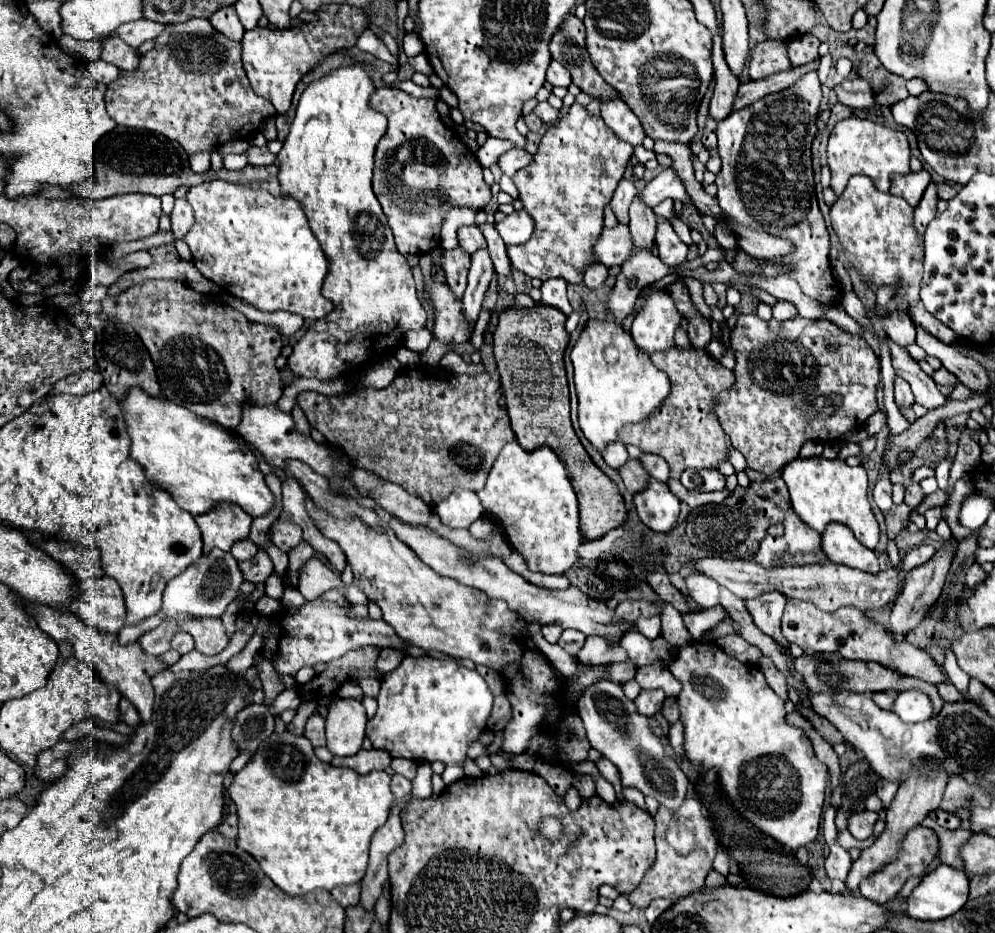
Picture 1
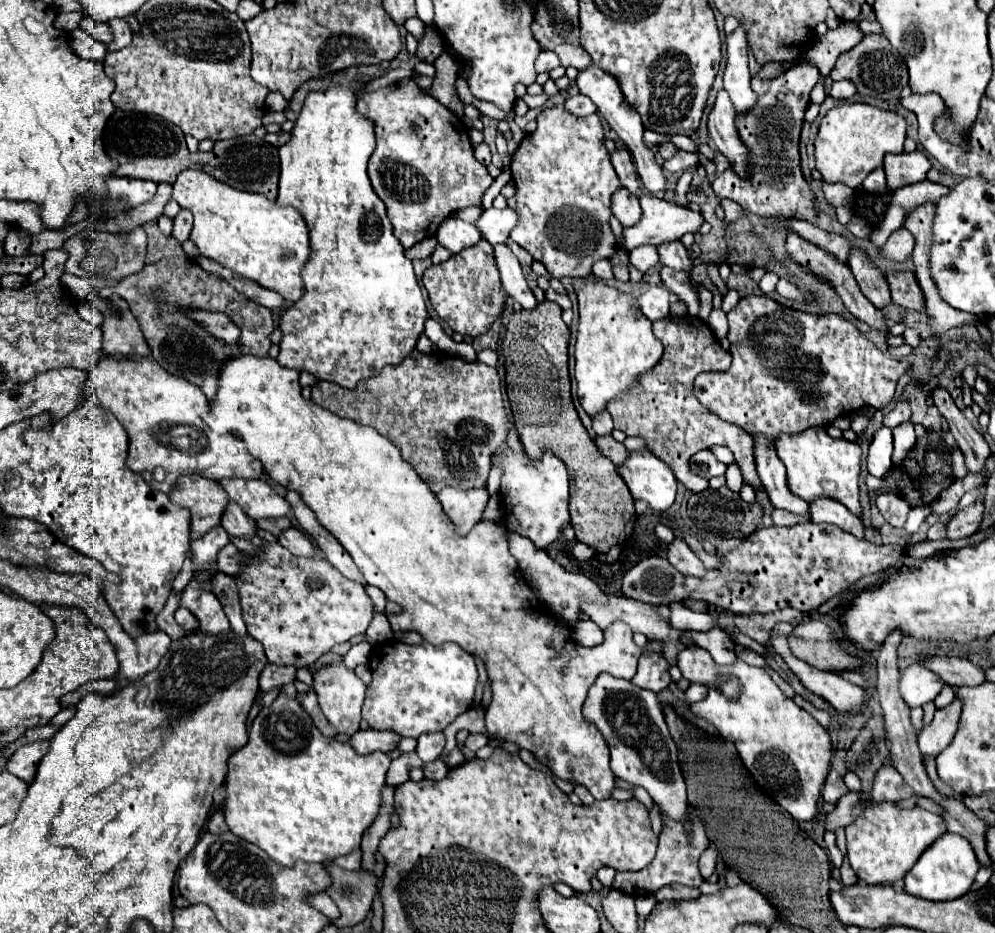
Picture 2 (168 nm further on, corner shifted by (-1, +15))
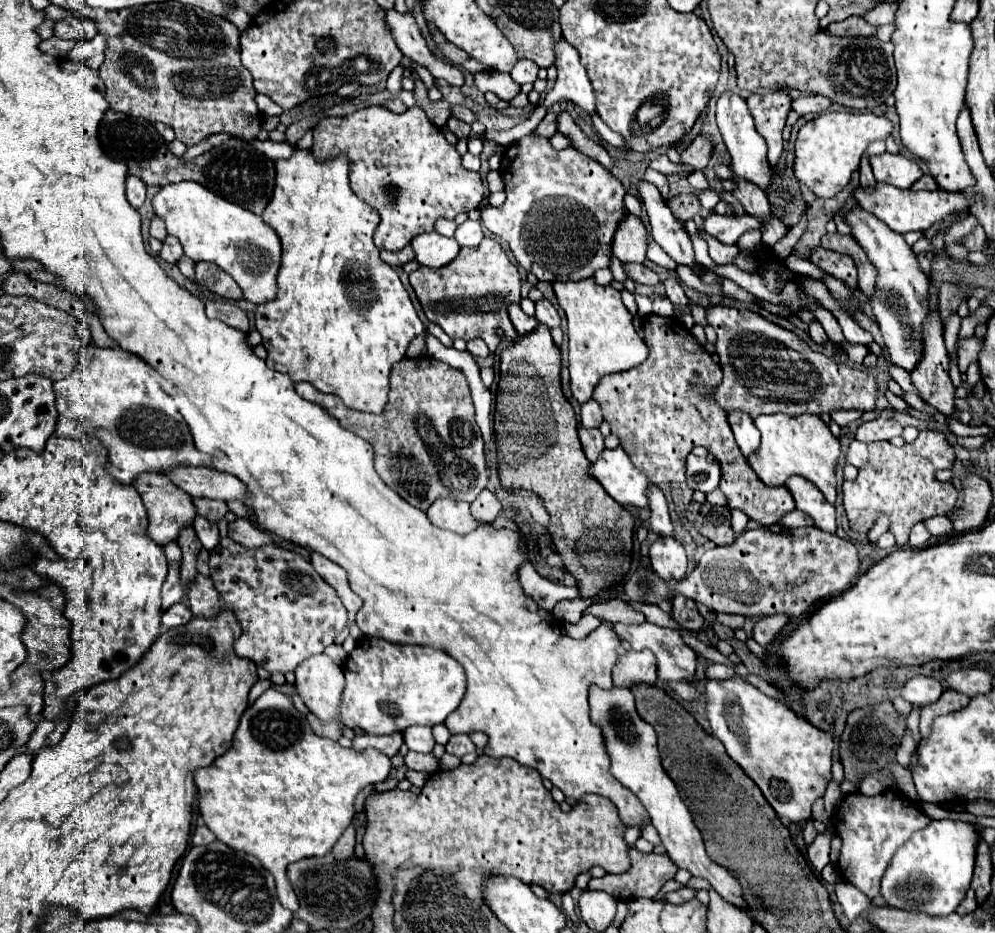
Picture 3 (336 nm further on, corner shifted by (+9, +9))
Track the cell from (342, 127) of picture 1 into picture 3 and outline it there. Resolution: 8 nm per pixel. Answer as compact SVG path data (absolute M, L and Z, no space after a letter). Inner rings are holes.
M297 151L291 159L275 163L277 183L263 221L275 229L281 241L281 267L277 273L277 297L259 303L255 327L263 335L267 365L285 373L293 383L307 381L321 393L337 395L347 407L379 415L389 395L389 373L405 357L413 337L425 333L425 325L403 289L397 273L373 247L373 231L379 223L377 209L365 205L349 187L345 155L317 163L311 151Z

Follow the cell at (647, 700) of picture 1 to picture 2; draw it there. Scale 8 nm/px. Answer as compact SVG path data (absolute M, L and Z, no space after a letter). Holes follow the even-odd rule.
M645 651L639 659L639 669L637 669L637 673L631 681L637 687L649 689L653 693L667 689L669 683L671 683L671 677L669 677L669 671L667 671L667 661L659 653Z

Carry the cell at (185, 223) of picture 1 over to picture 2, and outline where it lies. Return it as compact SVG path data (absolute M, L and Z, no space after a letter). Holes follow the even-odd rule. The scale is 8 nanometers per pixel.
M181 209L173 219L173 237L183 243L185 239L189 239L191 229L193 229L193 213L189 209Z

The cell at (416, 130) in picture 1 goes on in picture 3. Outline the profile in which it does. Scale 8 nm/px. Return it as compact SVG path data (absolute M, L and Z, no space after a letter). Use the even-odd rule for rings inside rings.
M365 107L365 109L359 109L359 111L355 111L355 113L351 113L351 115L345 115L345 117L325 117L325 119L321 119L321 121L317 123L317 127L313 129L313 147L311 147L311 151L313 151L313 155L315 155L317 161L335 159L335 157L341 155L341 153L347 155L347 161L349 161L349 183L351 183L353 193L355 193L357 197L361 197L365 203L369 203L371 207L375 207L375 209L379 211L379 215L381 215L381 223L377 225L375 233L373 233L373 243L375 243L375 247L379 247L379 249L401 251L405 245L411 243L413 237L417 237L417 235L421 235L421 233L431 233L431 231L435 231L435 221L437 221L437 219L455 219L459 213L467 213L467 211L471 211L471 209L477 209L479 203L481 203L481 199L483 199L483 181L481 181L479 173L477 173L477 171L467 171L467 169L461 165L461 155L457 153L455 145L447 143L447 139L443 137L441 129L435 127L419 107L411 107L411 109L407 109L407 111L401 113L401 115L397 115L397 113L393 113L393 111L385 109L385 107Z

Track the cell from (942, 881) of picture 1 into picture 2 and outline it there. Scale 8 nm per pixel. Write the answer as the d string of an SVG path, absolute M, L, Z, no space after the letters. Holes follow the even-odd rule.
M945 833L943 837L939 837L939 841L935 841L935 845L925 849L923 857L905 875L905 891L909 895L929 901L951 901L969 891L977 869L979 869L979 861L969 841L955 833Z

